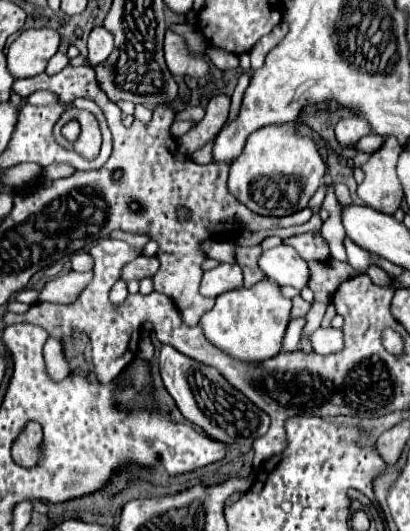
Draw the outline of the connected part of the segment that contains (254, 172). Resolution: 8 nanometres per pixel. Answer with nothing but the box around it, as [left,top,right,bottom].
[229,125,325,215]

